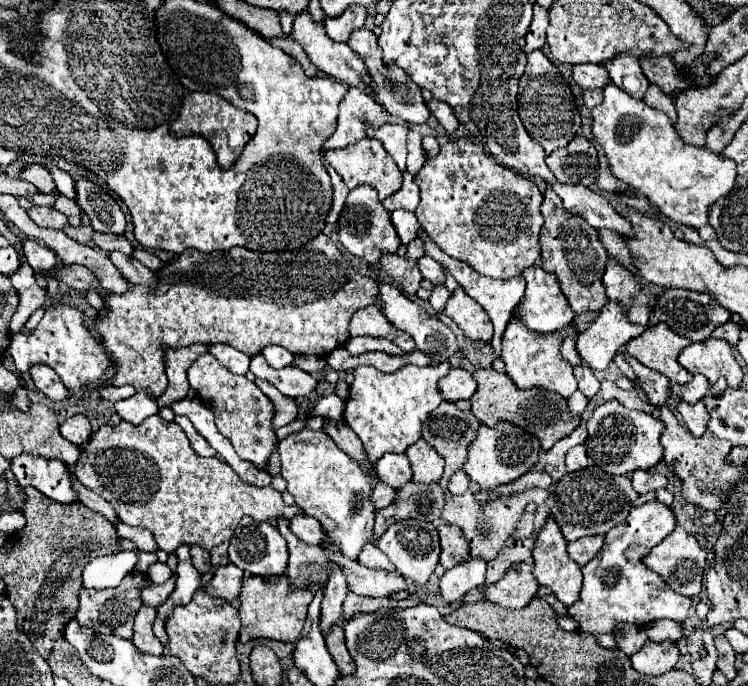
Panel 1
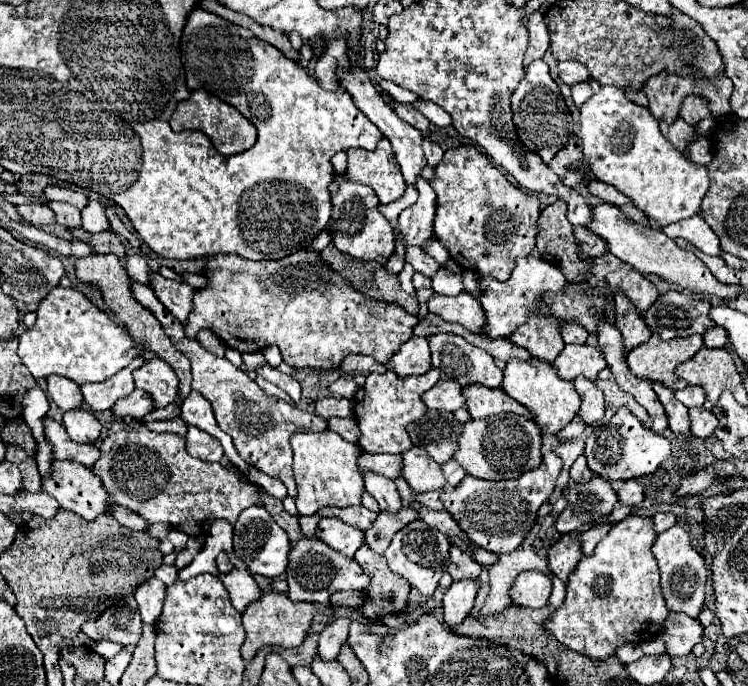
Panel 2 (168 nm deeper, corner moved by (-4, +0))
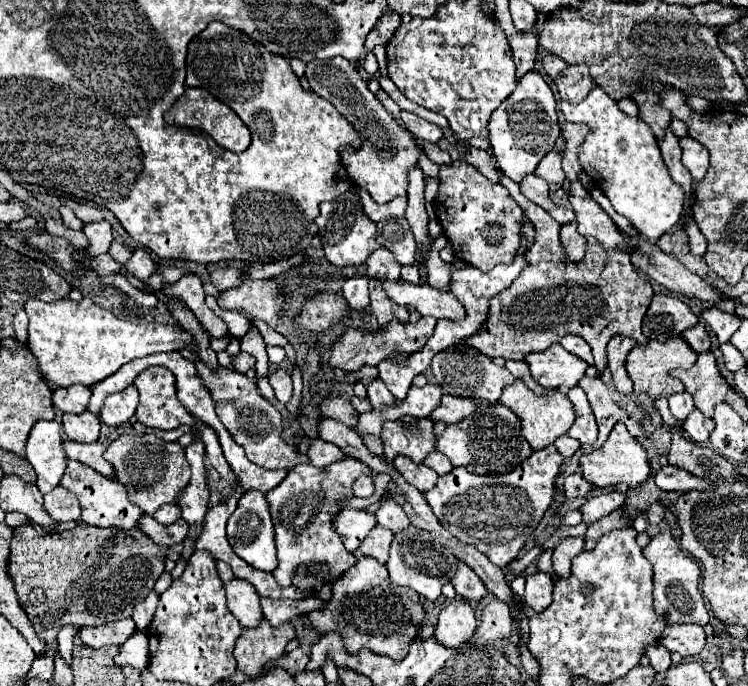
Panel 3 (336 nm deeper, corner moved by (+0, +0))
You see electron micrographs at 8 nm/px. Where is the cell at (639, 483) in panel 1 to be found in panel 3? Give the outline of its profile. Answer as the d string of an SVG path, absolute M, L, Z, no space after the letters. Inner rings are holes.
M618 491L602 493L602 495L598 495L598 497L592 497L592 499L588 499L588 501L582 505L582 521L584 521L586 525L592 525L592 523L596 523L600 517L608 515L612 509L622 507L624 501L626 501L626 495L624 495L624 493L618 493Z

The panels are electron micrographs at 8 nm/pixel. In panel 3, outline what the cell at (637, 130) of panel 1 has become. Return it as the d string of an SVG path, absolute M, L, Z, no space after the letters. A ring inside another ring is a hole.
M594 87L578 105L562 101L560 111L566 121L586 123L592 127L592 133L580 149L580 163L592 183L610 199L612 207L648 241L658 241L664 233L668 233L682 217L684 191L668 175L650 127L638 117L624 115L616 101L612 101L600 87Z

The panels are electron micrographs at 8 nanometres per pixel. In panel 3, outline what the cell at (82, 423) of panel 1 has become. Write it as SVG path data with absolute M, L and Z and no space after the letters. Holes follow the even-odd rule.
M84 411L80 415L64 415L62 425L70 441L94 443L100 437L100 419L90 411Z

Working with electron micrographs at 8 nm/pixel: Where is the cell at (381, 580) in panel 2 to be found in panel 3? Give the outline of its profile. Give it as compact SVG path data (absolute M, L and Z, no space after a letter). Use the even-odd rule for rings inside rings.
M360 557L358 563L332 585L330 593L330 599L324 601L320 611L306 613L310 629L318 635L330 631L340 633L346 651L352 655L360 653L360 649L386 655L394 661L402 661L408 655L408 647L414 641L426 613L416 591L392 585L388 569L382 563L372 557Z

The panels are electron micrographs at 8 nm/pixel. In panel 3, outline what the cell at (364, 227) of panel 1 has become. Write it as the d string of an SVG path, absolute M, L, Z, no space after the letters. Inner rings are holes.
M342 193L334 201L322 203L320 215L316 217L316 225L318 225L318 237L322 239L324 255L332 265L338 267L362 265L368 259L368 255L380 247L376 243L376 223L372 223L362 213L362 203L352 193Z

